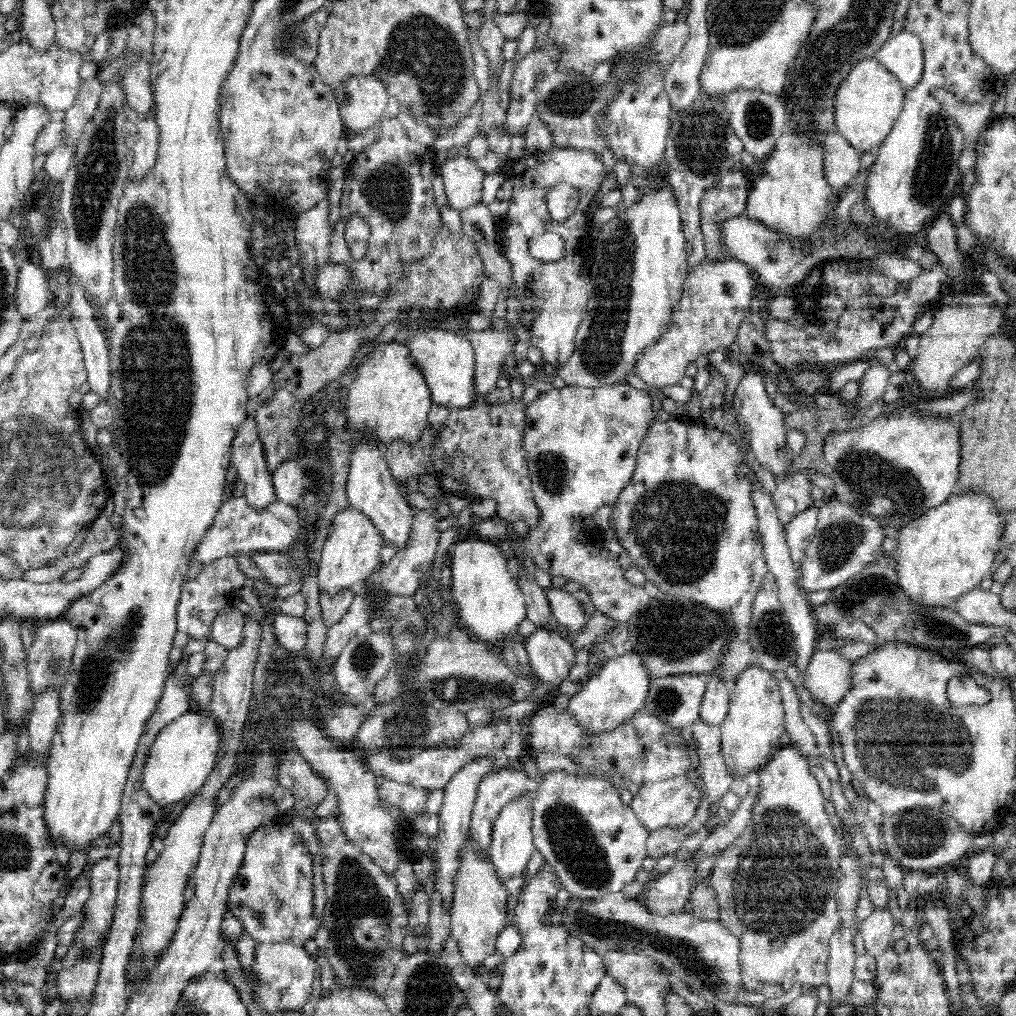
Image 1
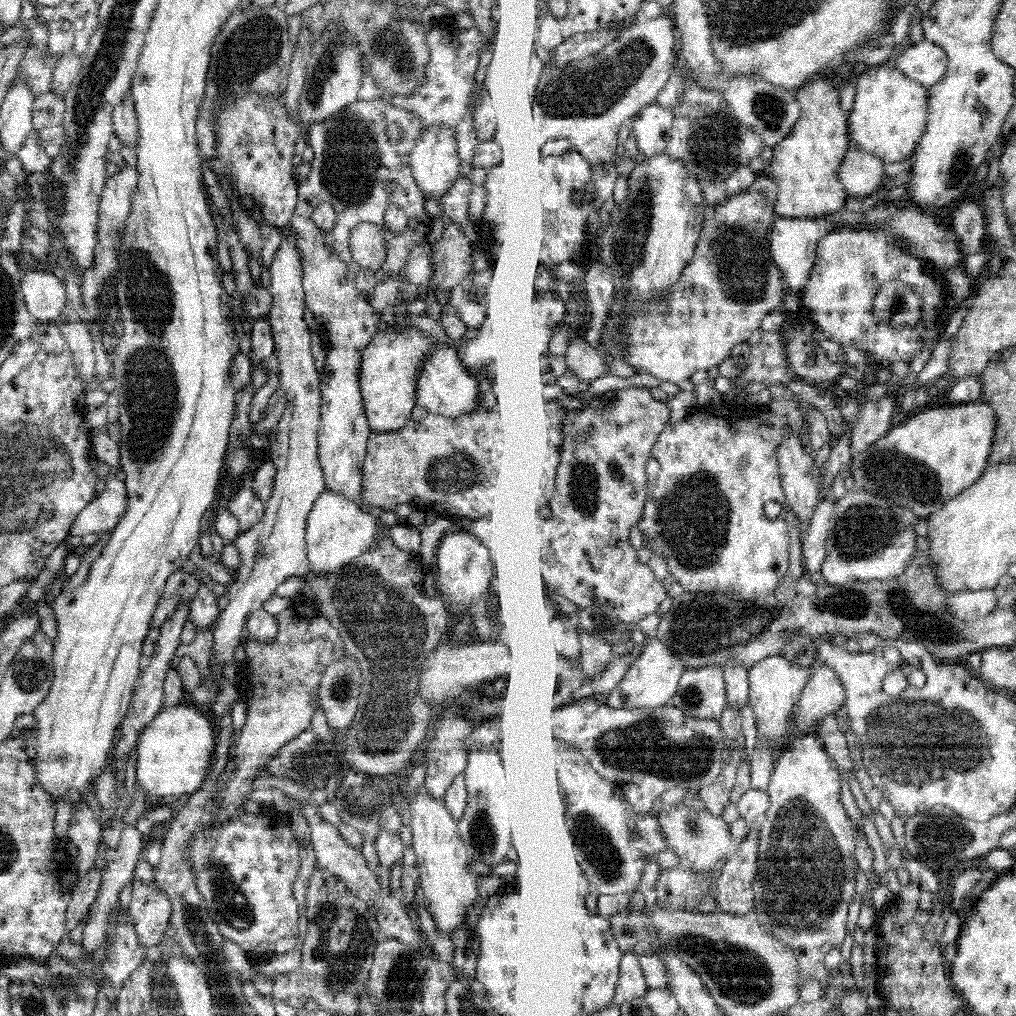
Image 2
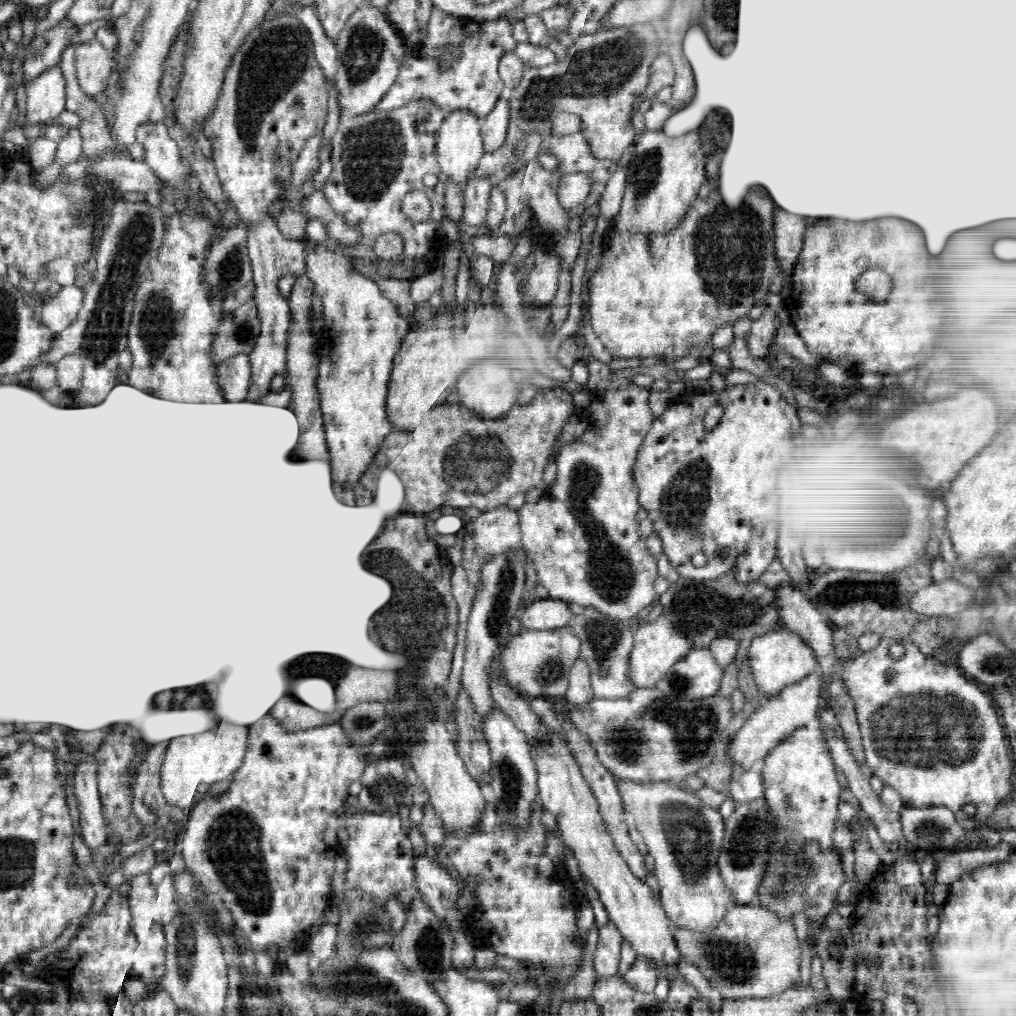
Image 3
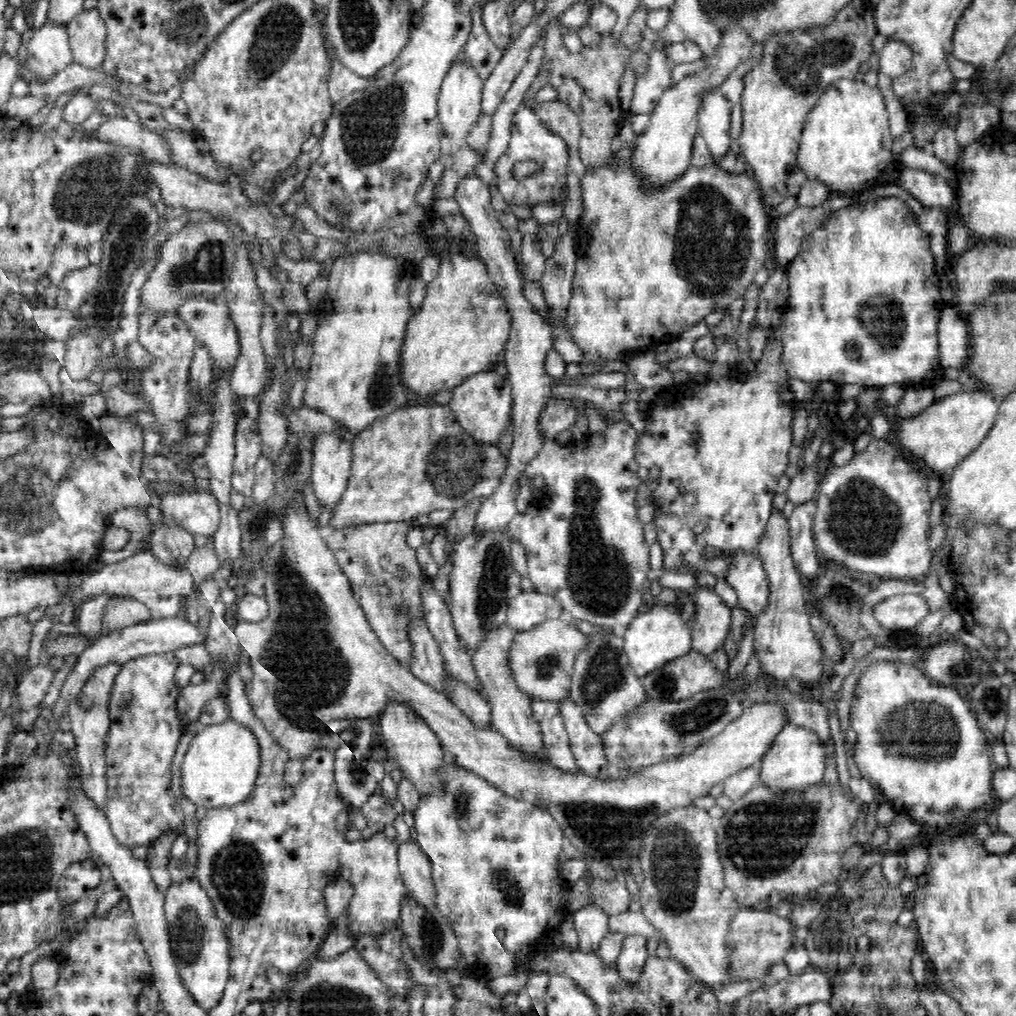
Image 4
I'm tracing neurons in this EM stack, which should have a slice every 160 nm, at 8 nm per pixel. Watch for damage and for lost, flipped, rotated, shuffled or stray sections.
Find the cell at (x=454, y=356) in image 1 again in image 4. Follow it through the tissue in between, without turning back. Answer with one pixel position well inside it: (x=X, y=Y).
(x=483, y=404)

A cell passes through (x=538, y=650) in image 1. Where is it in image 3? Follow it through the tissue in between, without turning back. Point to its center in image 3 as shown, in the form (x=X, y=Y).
(x=544, y=614)

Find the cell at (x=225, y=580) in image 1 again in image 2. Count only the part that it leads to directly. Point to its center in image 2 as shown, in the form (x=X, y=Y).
(x=180, y=586)

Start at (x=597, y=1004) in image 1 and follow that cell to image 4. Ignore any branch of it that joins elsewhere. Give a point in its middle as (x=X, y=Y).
(x=593, y=926)

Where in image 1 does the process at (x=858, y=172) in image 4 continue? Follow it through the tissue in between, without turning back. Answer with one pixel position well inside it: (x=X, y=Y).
(x=868, y=102)

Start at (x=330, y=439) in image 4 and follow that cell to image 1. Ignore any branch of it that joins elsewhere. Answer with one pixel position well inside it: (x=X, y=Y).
(x=352, y=552)

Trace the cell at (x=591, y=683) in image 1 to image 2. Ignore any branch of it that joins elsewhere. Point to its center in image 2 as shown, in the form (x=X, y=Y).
(x=651, y=681)

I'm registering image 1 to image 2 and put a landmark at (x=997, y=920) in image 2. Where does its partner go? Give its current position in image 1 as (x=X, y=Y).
(x=982, y=920)

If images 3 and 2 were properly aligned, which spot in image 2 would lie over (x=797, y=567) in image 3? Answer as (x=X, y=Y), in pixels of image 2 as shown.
(x=805, y=579)

